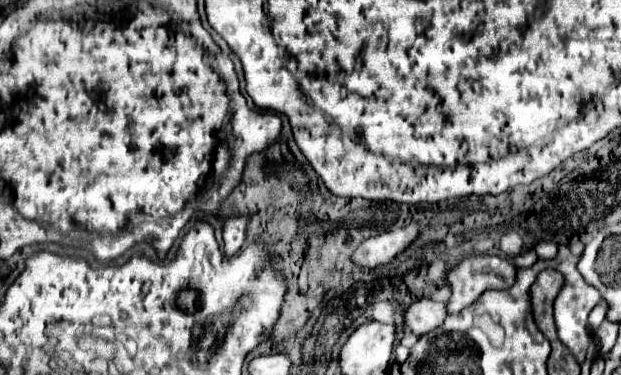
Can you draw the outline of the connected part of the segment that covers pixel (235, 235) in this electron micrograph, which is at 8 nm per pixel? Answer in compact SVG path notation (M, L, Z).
M229 217L223 229L225 249L241 249L245 243L245 229L247 229L247 217Z

